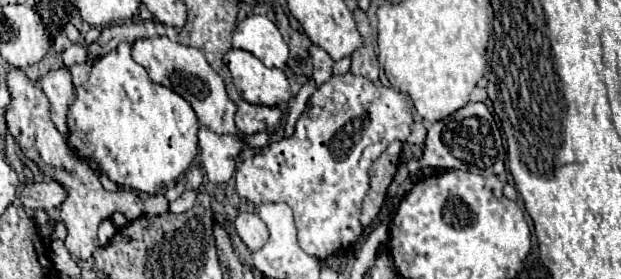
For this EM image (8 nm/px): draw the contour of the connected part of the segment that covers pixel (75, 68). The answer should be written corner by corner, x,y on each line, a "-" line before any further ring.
70,65
68,71
72,73
72,83
82,85
90,75
90,65

